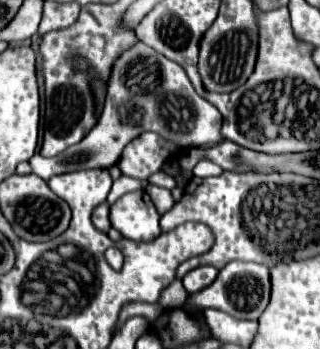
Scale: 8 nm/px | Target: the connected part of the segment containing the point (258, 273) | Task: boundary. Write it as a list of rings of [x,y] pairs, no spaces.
[[[229,262],[219,276],[215,278],[215,282],[207,288],[203,288],[197,294],[191,294],[191,302],[197,308],[215,308],[221,312],[231,314],[233,318],[239,320],[257,320],[265,306],[269,304],[269,290],[271,290],[271,282],[269,282],[269,268],[263,264],[255,264],[255,262]]]

